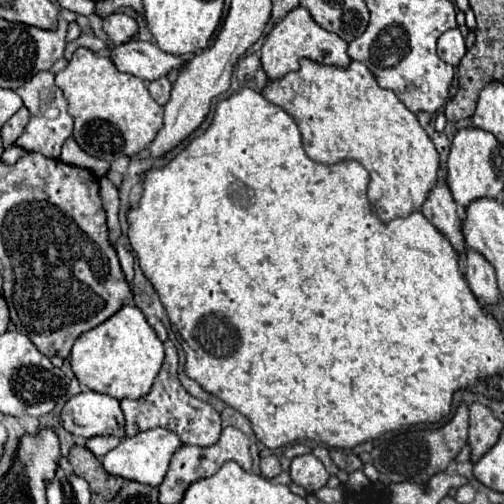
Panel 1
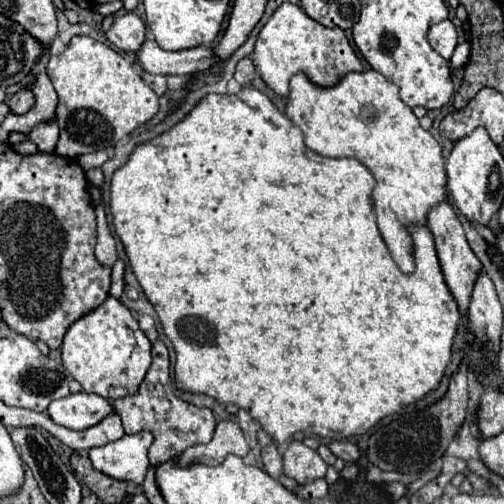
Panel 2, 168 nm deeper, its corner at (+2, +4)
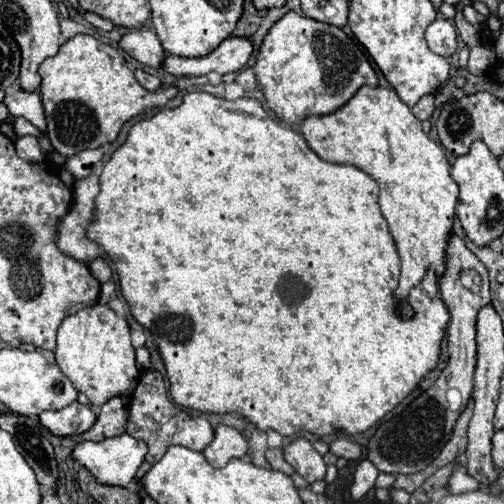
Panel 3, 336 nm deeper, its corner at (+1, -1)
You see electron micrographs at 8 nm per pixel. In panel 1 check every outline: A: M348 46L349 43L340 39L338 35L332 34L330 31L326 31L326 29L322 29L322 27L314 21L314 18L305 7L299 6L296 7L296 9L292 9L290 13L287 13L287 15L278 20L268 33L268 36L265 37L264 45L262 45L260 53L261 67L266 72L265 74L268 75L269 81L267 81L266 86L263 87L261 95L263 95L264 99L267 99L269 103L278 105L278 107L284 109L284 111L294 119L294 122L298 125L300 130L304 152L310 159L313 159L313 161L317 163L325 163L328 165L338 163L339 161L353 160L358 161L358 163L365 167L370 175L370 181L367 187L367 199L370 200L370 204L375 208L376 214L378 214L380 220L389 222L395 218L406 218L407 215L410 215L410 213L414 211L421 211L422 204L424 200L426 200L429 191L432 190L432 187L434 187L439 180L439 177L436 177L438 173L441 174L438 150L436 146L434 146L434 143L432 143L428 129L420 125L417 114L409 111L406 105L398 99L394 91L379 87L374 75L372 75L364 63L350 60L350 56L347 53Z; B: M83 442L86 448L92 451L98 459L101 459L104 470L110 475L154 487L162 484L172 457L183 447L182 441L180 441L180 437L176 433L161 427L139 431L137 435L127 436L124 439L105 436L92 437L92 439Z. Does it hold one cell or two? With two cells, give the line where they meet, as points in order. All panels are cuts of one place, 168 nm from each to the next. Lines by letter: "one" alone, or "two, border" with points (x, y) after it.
A: two, border (351, 61), (344, 67), (340, 67), (303, 57), (298, 62), (297, 70), (269, 80)
B: two, border (121, 439), (111, 450), (102, 460)

